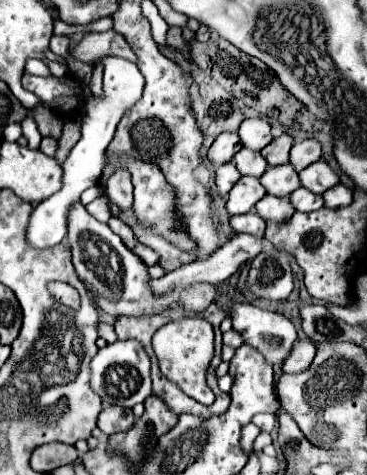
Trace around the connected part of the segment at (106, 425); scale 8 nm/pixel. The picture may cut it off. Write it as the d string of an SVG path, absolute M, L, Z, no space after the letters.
M108 406L98 416L98 428L108 436L116 432L126 432L132 428L132 424L134 424L132 410L120 406Z

